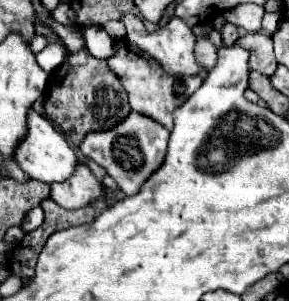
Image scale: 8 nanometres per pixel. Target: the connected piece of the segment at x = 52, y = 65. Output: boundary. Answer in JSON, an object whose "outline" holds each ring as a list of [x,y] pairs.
{"outline":[[[47,45],[39,55],[37,55],[41,67],[51,73],[55,71],[61,63],[63,63],[63,47],[57,47],[57,45]]]}

